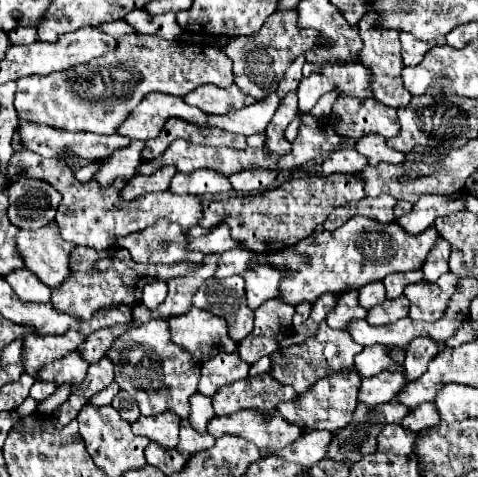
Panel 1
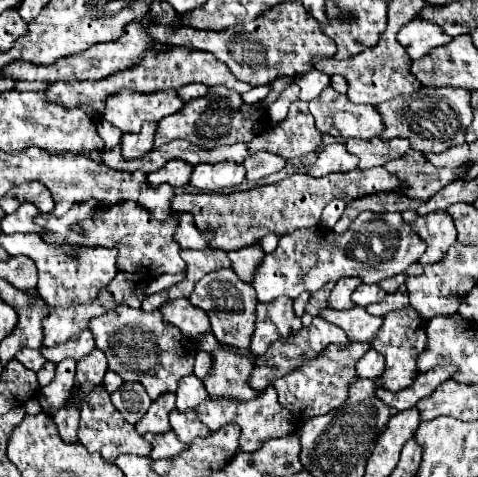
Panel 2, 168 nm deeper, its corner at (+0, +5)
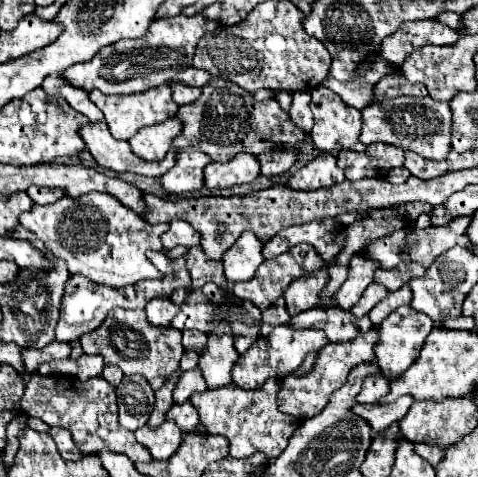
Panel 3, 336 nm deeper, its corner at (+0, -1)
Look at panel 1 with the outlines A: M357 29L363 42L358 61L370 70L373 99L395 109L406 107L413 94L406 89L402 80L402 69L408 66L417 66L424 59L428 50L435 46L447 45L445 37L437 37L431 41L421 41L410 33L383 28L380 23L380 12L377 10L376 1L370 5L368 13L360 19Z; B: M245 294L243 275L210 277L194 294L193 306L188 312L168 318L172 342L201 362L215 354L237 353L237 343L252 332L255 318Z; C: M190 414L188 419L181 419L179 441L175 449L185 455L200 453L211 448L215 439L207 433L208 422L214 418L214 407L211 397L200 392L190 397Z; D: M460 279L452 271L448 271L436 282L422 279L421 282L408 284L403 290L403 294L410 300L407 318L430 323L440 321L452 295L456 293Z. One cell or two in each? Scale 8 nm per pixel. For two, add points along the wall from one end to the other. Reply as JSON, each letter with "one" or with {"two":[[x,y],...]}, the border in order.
{"A":{"two":[[401,33],[398,39],[401,57],[405,66]]},"B":{"two":[[193,305],[207,309],[221,317],[227,325],[227,333],[237,342]]},"C":{"two":[[187,419],[194,429],[200,433],[207,433]]},"D":"one"}

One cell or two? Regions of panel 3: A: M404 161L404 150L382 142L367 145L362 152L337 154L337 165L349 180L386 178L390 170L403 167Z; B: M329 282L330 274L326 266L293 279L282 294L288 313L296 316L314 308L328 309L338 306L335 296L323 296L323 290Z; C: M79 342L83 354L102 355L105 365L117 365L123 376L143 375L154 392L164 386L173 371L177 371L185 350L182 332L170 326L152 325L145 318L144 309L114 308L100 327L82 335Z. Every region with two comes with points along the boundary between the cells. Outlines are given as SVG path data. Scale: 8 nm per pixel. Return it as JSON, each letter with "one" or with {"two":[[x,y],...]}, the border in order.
{"A":"one","B":"one","C":"one"}

